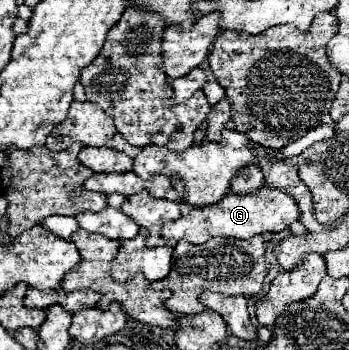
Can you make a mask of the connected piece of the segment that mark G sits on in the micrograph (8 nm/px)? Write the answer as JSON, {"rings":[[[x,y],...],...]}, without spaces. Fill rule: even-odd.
{"rings":[[[263,187],[255,195],[225,195],[223,201],[209,207],[195,207],[187,215],[179,217],[177,221],[163,225],[165,239],[185,239],[189,243],[205,243],[211,237],[237,237],[237,239],[251,239],[259,233],[277,233],[291,227],[291,223],[299,221],[299,205],[291,199],[291,195],[279,189]]]}

